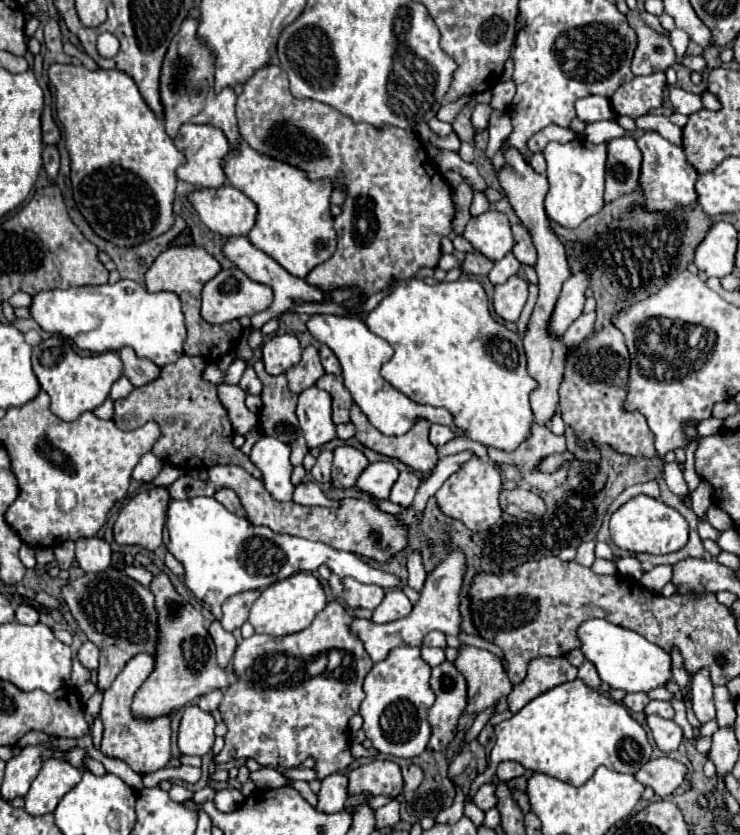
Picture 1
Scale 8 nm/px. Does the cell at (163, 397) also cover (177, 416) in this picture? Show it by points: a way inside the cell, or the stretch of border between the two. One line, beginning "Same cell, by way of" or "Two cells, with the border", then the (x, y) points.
Same cell, by way of (172, 405)

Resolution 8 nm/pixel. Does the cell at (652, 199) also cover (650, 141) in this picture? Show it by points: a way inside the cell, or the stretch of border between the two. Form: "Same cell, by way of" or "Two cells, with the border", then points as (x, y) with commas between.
Same cell, by way of (666, 168), (659, 147)

